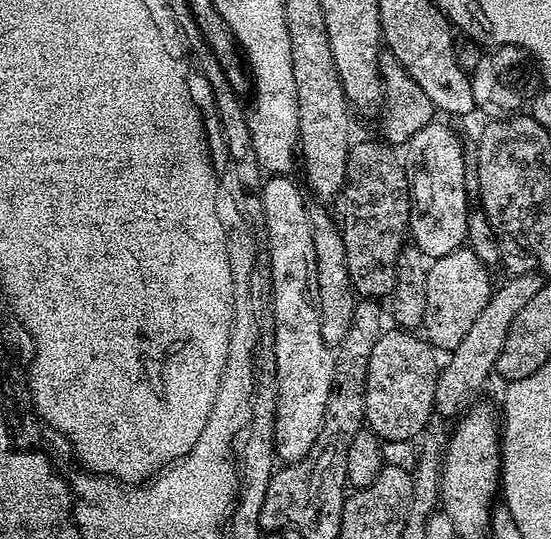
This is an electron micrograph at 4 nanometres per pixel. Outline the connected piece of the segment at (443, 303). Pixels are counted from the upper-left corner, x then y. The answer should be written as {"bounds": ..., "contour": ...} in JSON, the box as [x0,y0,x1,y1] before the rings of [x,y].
{"bounds":[422,246,493,354],"contour":[[[467,246],[445,256],[437,256],[429,263],[428,277],[426,278],[426,310],[424,311],[422,332],[433,349],[448,354],[458,346],[458,342],[462,342],[462,338],[466,338],[466,333],[470,331],[470,325],[476,321],[478,314],[482,314],[482,309],[486,307],[486,302],[493,294],[492,275],[489,268],[478,258],[478,254],[474,254],[472,249]]]}

